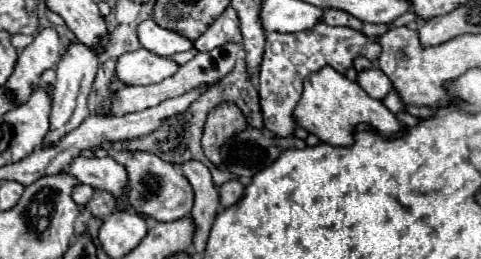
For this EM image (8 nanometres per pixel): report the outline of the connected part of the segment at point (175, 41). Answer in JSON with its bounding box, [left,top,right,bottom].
[138,18,192,56]

